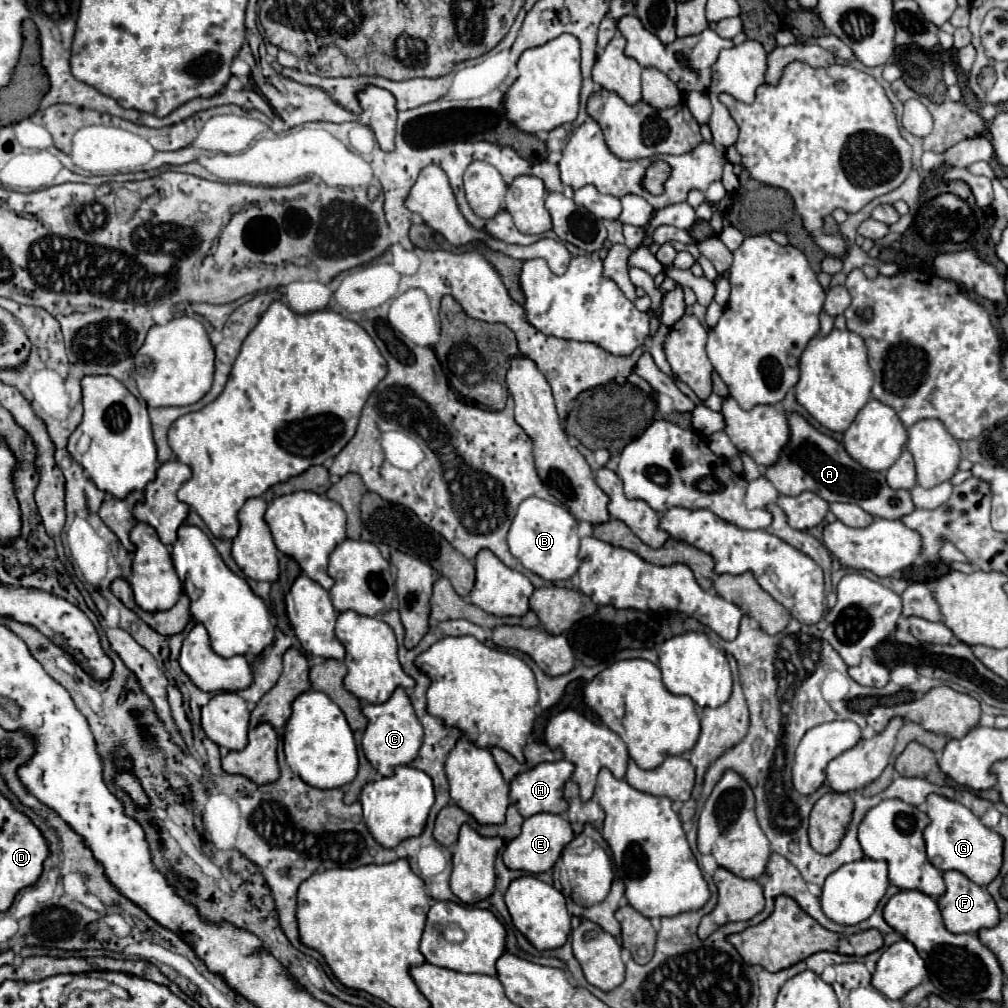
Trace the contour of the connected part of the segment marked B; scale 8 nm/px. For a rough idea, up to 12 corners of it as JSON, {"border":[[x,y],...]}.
{"border":[[527,497],[507,545],[547,581],[571,579],[581,561],[577,519]]}

